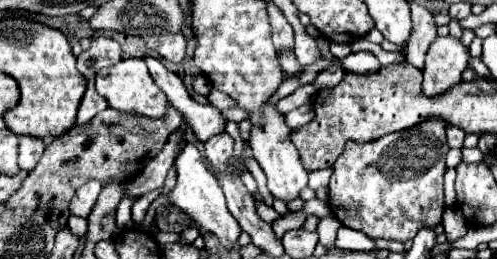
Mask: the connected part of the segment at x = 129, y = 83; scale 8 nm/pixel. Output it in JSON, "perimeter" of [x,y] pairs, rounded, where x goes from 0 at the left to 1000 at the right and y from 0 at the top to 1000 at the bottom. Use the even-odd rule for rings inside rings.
{"perimeter":[[[256,224],[256,232],[243,232],[231,255],[199,270],[195,301],[191,301],[191,332],[195,332],[195,355],[215,378],[219,409],[239,425],[239,432],[284,440],[284,448],[296,448],[296,456],[308,456],[308,463],[332,448],[336,378],[320,347],[320,332],[308,317],[308,301],[296,270],[296,247],[284,224]]]}

